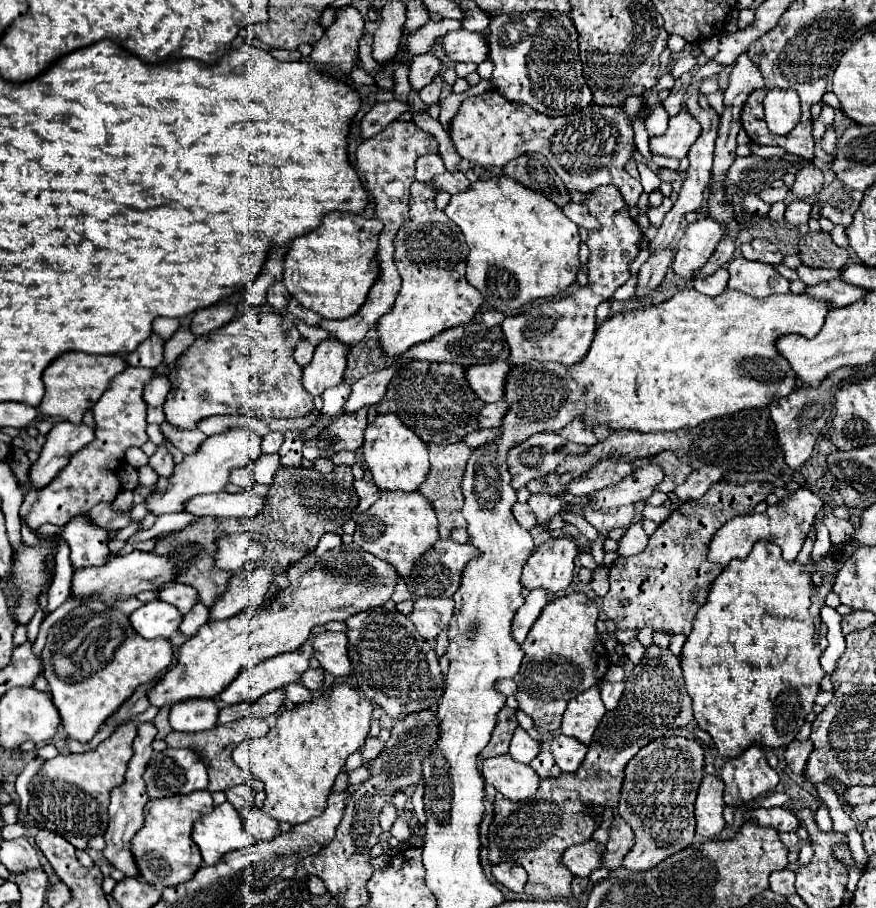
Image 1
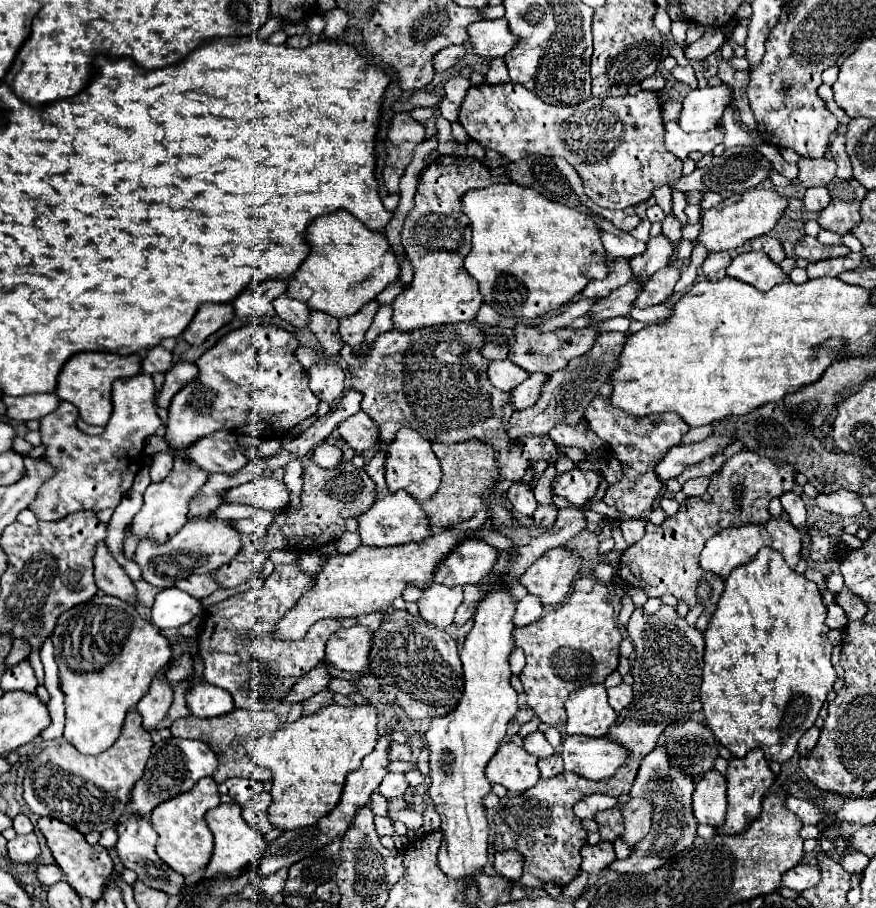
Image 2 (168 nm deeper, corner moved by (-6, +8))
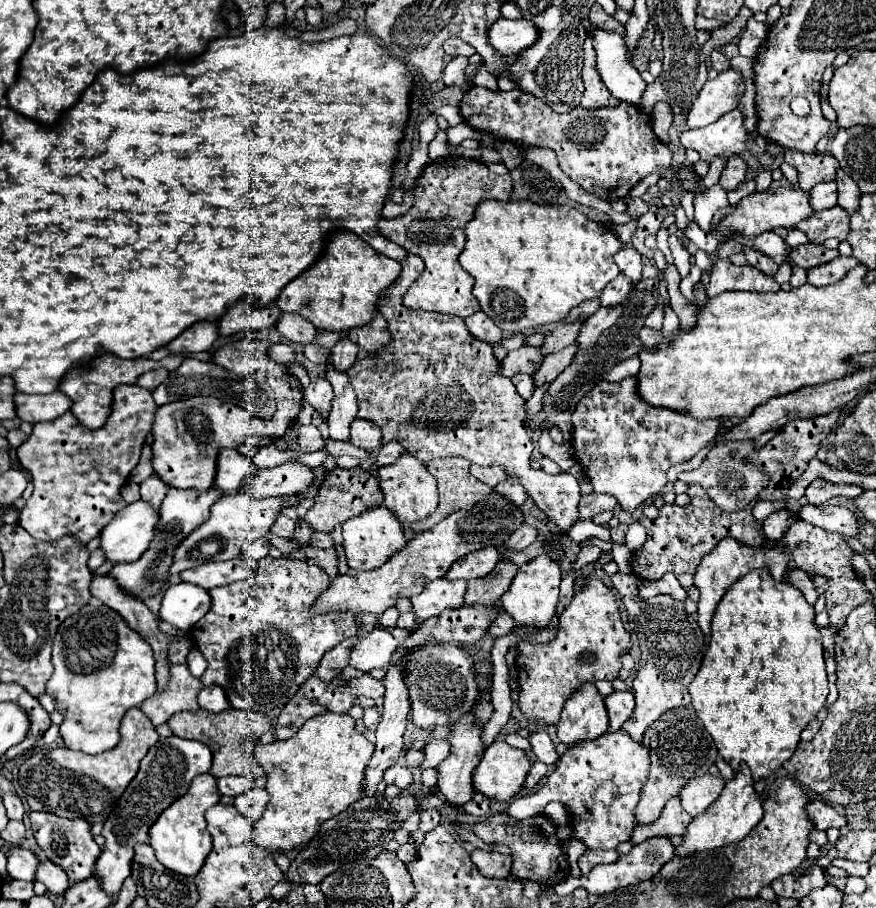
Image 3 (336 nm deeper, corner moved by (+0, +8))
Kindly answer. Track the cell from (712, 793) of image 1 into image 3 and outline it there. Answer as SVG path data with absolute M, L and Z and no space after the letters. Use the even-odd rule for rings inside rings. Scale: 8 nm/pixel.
M702 775L702 777L694 777L690 783L686 783L686 787L680 793L682 799L682 807L690 817L696 817L700 813L704 813L722 793L724 789L724 779L720 775Z

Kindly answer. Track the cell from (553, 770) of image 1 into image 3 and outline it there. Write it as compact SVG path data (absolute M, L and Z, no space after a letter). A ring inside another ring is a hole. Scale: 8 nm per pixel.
M534 761L532 763L532 769L530 769L530 773L528 773L528 777L526 777L526 783L524 783L524 787L526 789L532 789L532 787L536 787L544 777L546 777L546 771L548 771L548 767L544 765L544 763L540 763L540 761Z

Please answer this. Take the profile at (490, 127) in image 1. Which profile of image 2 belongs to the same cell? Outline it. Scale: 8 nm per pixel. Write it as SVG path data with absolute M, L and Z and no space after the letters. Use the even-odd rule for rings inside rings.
M518 83L504 85L474 85L466 93L466 101L460 105L458 121L468 131L468 135L478 141L484 149L492 149L512 163L528 155L558 155L564 157L580 175L586 195L602 209L626 209L650 199L654 187L668 185L682 177L682 161L664 149L664 121L660 111L660 101L654 91L640 91L638 95L596 99L576 107L556 107L544 103L536 93L528 91Z

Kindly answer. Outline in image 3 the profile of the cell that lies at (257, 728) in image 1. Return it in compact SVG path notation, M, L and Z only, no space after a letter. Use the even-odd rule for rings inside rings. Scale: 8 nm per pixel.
M226 709L222 713L208 713L208 711L180 711L170 717L168 721L174 735L182 739L196 739L210 747L212 751L212 769L210 775L216 779L228 777L228 775L246 775L246 777L262 777L264 771L260 769L258 761L254 761L252 749L256 741L272 727L272 721L264 713L254 711L238 711L238 709Z

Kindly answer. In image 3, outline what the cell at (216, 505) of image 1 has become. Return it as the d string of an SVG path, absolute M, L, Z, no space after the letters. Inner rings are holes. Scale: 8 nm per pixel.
M290 461L290 463L284 463L274 469L258 471L244 483L244 487L240 491L250 493L256 499L298 495L300 491L308 489L312 479L314 479L314 475L312 475L310 467Z

